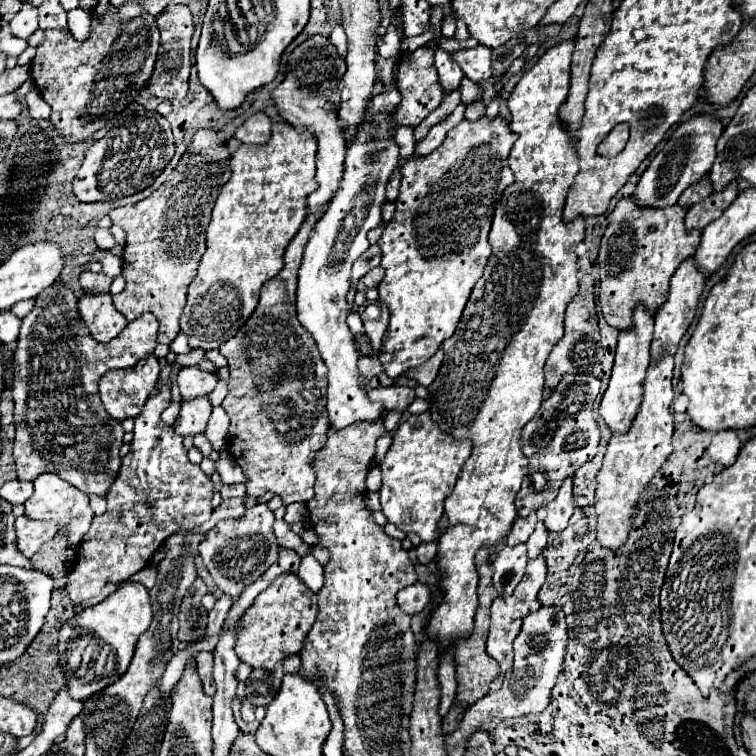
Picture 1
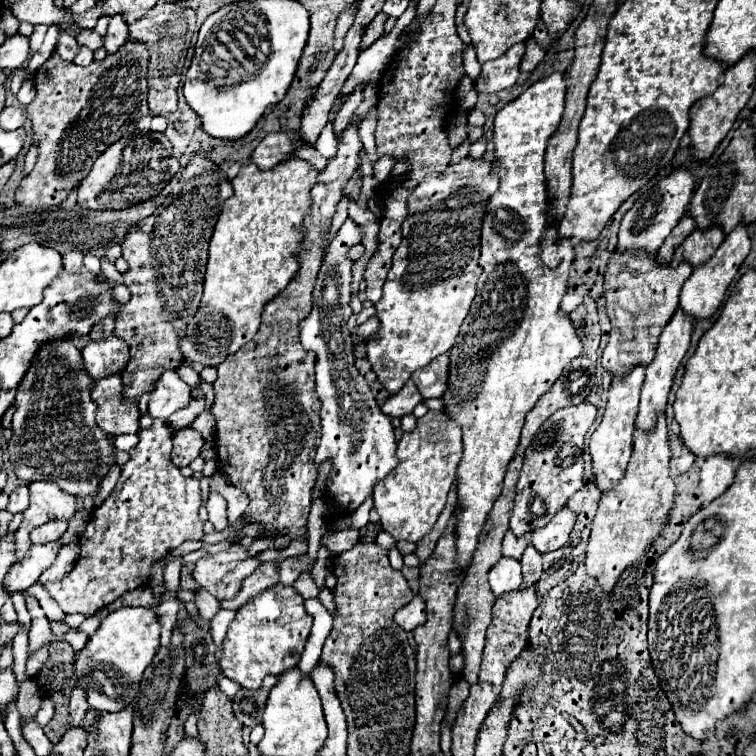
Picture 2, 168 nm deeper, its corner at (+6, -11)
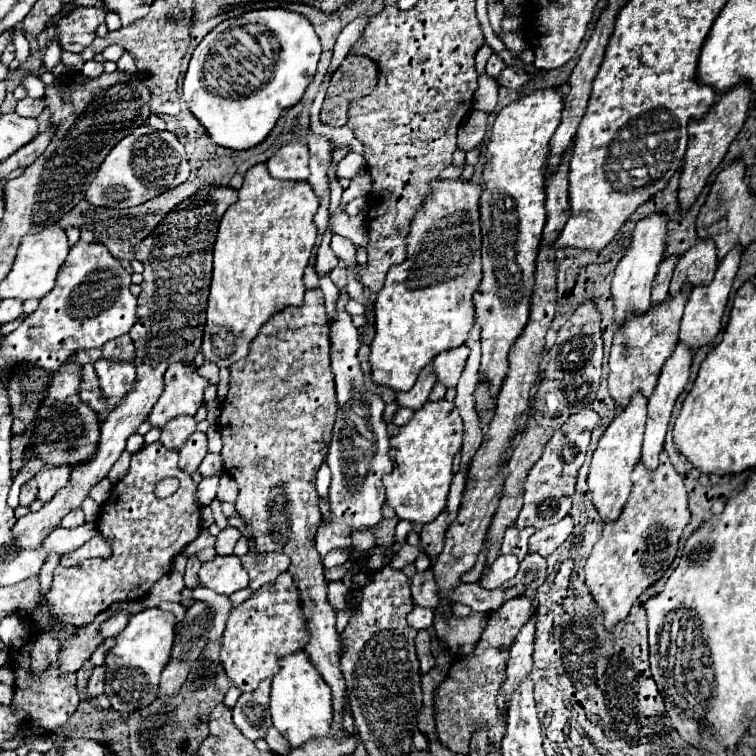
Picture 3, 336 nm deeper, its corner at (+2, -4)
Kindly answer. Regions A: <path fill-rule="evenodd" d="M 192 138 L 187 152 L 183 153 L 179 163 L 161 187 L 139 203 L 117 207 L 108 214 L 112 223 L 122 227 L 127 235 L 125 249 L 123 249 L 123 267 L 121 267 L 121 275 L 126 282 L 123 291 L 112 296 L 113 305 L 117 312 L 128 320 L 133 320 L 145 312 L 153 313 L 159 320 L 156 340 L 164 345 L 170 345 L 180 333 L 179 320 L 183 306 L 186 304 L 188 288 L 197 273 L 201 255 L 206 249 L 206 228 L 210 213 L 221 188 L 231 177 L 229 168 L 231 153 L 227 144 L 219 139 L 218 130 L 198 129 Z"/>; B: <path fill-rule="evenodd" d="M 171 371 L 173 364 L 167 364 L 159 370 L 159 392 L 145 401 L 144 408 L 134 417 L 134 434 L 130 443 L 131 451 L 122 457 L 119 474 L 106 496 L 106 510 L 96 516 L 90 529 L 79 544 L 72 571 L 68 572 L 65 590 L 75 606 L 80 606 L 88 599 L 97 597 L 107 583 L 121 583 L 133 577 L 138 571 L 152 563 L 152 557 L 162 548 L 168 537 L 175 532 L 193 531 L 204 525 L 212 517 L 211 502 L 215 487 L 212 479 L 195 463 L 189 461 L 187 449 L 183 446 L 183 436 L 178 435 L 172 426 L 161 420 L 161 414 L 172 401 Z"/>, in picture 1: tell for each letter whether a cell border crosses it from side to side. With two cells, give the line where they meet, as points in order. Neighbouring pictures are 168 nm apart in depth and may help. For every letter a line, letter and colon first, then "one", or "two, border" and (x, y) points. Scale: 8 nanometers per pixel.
A: one
B: one

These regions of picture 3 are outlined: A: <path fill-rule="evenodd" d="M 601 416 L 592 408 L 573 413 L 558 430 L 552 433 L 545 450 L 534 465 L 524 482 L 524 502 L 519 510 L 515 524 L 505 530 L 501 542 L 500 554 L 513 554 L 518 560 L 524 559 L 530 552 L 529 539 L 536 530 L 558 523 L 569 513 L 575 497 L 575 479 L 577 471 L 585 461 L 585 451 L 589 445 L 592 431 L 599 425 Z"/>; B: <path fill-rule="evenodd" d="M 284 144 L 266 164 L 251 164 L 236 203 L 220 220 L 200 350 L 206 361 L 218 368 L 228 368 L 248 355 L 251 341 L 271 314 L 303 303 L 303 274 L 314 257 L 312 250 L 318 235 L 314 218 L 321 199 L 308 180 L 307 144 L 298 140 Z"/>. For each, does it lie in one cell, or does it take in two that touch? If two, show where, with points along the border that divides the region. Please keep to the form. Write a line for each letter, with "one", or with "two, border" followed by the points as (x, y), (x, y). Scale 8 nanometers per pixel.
A: two, border (513, 524), (519, 528), (530, 525), (535, 530)
B: two, border (266, 164), (267, 171), (274, 177), (307, 180)

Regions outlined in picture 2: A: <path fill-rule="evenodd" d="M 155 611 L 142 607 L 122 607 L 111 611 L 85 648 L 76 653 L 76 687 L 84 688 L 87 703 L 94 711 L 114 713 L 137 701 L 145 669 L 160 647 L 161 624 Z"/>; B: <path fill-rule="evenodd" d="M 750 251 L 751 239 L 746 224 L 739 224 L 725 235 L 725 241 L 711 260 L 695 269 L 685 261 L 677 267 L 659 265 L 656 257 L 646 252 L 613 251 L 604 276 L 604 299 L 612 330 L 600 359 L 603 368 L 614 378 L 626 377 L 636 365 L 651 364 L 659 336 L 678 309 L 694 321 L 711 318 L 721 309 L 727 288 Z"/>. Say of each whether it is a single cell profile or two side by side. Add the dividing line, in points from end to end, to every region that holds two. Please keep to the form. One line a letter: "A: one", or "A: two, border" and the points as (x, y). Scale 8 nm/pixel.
A: one
B: two, border (693, 269), (680, 289), (679, 308)

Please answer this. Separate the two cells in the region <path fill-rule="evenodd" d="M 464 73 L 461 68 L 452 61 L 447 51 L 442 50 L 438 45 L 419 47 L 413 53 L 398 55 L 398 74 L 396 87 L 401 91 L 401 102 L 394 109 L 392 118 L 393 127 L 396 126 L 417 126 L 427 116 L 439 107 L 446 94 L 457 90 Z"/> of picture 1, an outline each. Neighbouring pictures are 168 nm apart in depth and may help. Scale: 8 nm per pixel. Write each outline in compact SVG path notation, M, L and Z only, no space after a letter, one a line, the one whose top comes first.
M438 45L431 46L431 48L442 89L446 91L446 94L451 94L452 91L458 89L464 73L456 65L456 62L452 61L452 57L450 57L447 51L442 50Z
M431 46L419 47L413 53L398 55L398 74L396 87L401 91L401 102L394 109L392 118L393 127L396 126L417 126L427 116L439 107L446 91L442 89L439 82L437 68L434 65L433 50Z

